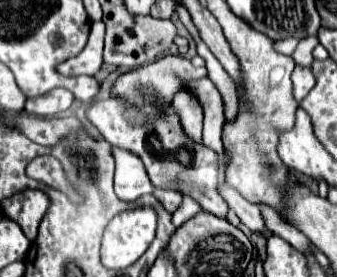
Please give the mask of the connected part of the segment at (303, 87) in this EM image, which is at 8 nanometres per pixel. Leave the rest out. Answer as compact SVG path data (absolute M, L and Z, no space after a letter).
M296 65L294 73L292 73L292 81L294 81L294 97L296 101L304 99L308 95L308 91L316 85L316 77L312 73L312 67L302 67L302 65Z

